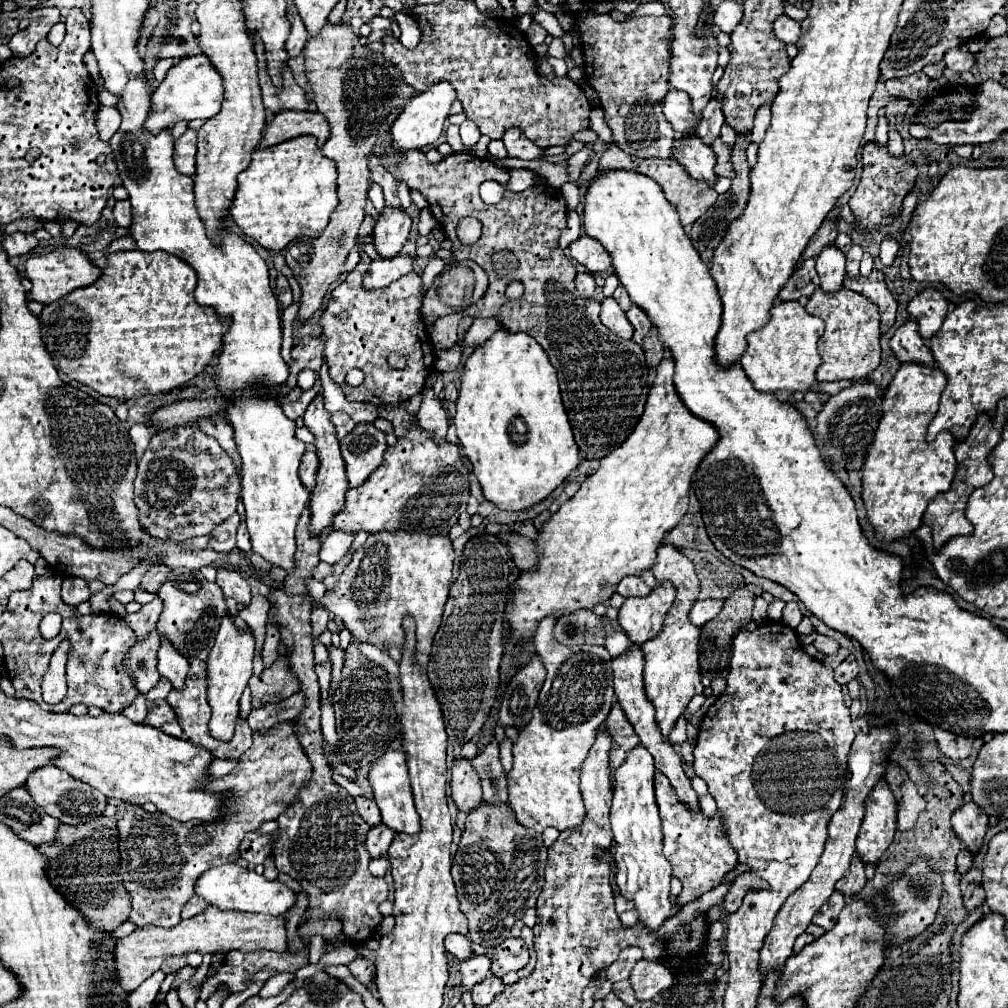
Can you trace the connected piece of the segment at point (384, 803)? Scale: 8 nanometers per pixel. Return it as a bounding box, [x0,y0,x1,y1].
[369,751,421,835]

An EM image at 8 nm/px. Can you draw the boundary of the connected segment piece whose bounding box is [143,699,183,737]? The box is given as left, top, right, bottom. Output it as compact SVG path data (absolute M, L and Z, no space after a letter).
M153 701L147 705L149 707L149 713L145 717L145 725L151 725L167 735L173 735L173 737L183 737L183 731L177 723L177 717L173 715L173 709L169 707L167 701Z

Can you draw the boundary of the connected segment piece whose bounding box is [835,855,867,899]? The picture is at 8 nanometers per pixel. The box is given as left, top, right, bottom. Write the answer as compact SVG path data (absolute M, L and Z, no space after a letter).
M853 855L853 861L851 861L851 869L849 873L837 881L837 891L841 889L841 893L849 899L853 897L857 891L863 889L867 877L865 877L865 863L859 859L859 855Z

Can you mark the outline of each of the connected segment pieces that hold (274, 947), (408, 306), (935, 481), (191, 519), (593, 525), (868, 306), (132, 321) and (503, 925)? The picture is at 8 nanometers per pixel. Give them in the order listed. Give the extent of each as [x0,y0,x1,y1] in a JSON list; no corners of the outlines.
[[117,907,287,991],[319,215,435,405],[863,363,957,541],[135,427,241,543],[505,351,719,641],[805,287,881,381],[39,251,231,401],[453,803,547,949]]

